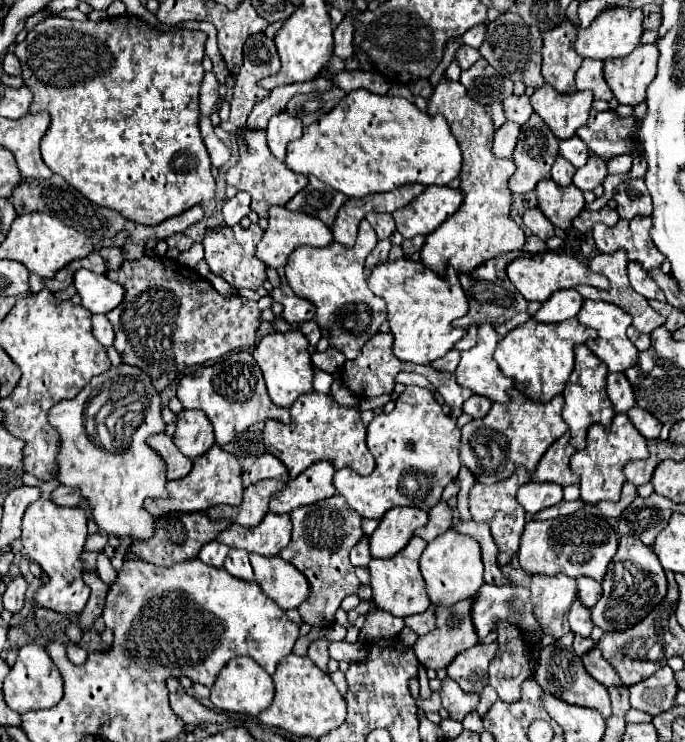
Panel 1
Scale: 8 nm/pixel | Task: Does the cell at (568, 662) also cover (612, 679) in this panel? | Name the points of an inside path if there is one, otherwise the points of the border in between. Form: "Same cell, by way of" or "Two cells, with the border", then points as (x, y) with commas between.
Two cells, with the border (582, 659), (588, 674), (600, 682), (601, 685), (608, 688)

